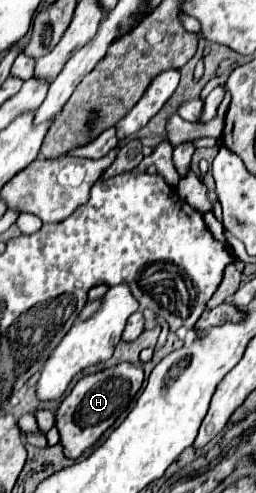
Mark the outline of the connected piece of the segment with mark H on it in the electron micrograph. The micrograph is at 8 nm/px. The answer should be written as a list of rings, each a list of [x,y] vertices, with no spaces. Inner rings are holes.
[[[121,363],[97,375],[83,377],[73,387],[73,391],[63,399],[63,403],[55,413],[65,455],[71,459],[77,459],[87,449],[91,449],[101,439],[101,435],[119,419],[119,415],[131,407],[141,385],[143,385],[143,367],[133,363]]]

